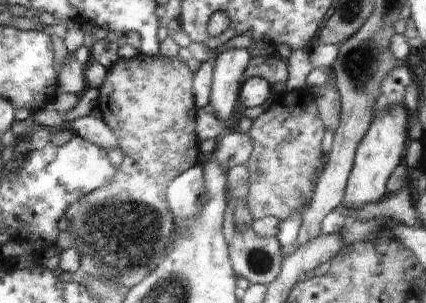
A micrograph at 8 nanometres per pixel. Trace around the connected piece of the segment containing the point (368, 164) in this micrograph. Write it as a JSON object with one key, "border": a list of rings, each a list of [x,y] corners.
{"border":[[[393,105],[383,111],[377,119],[372,119],[365,137],[357,146],[354,164],[348,177],[345,195],[341,205],[345,207],[363,207],[365,203],[379,201],[385,197],[387,182],[393,170],[403,161],[409,142],[409,110],[404,105]]]}

